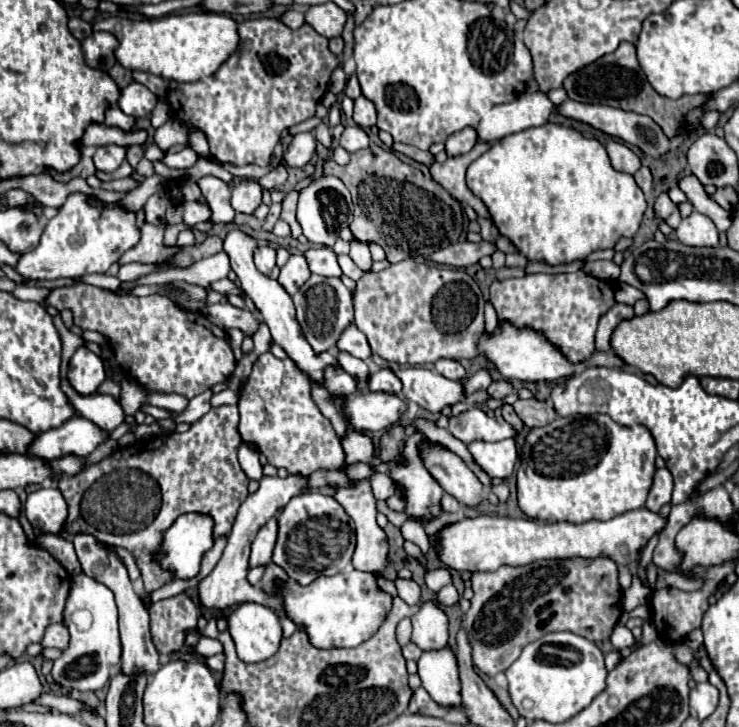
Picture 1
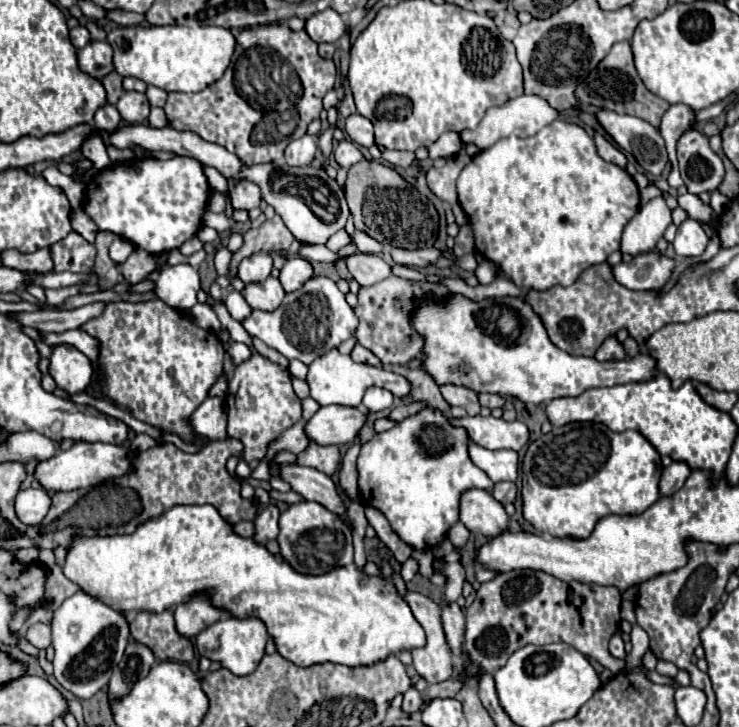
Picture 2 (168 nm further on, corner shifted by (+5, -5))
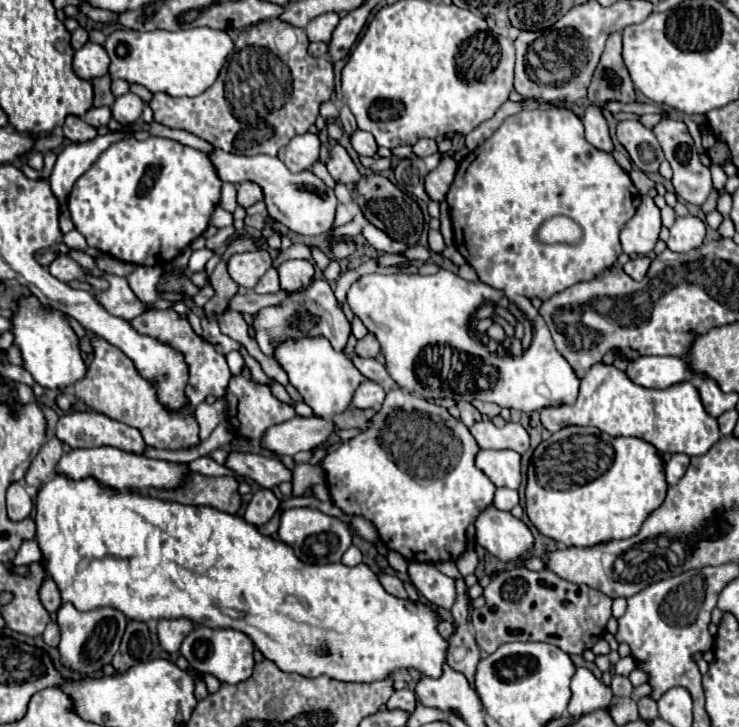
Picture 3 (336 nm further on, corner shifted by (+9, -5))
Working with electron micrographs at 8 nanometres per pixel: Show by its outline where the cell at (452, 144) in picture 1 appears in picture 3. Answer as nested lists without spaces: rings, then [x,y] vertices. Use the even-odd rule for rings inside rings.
[[[418,140],[414,144],[414,154],[416,156],[432,156],[438,152],[438,146],[436,146],[436,140]]]

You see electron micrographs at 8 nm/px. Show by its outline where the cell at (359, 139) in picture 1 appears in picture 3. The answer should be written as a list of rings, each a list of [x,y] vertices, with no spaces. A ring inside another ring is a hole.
[[[336,144],[332,150],[330,150],[330,158],[326,162],[328,166],[328,172],[332,174],[332,178],[336,182],[342,182],[342,184],[356,184],[358,178],[360,178],[360,172],[356,168],[356,164],[352,162],[352,158],[348,156],[348,152]]]

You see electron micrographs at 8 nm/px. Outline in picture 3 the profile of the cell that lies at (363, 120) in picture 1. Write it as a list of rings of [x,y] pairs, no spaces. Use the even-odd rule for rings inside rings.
[[[356,128],[350,136],[352,140],[352,146],[354,150],[360,154],[360,156],[374,156],[376,150],[378,150],[378,144],[374,140],[374,136],[370,136],[370,132],[362,132],[360,128]]]

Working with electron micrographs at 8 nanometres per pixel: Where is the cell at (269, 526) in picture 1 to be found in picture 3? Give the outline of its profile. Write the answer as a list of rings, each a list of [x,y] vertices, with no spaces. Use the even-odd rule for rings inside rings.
[[[258,490],[258,492],[254,492],[254,498],[250,500],[250,504],[246,508],[244,520],[254,526],[262,526],[276,514],[278,504],[280,504],[280,500],[274,496],[272,490]]]

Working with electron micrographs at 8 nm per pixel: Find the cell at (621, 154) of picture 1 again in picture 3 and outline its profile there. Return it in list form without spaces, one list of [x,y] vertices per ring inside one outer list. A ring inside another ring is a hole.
[[[590,106],[586,110],[582,122],[584,122],[584,128],[586,128],[586,140],[592,146],[596,146],[598,150],[612,154],[614,146],[612,146],[610,134],[608,134],[608,124],[606,124],[606,120],[602,116],[602,110],[596,108],[596,106]]]

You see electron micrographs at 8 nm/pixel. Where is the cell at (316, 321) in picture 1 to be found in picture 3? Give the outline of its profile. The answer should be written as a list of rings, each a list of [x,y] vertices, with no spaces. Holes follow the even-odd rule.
[[[314,280],[308,288],[286,294],[286,298],[280,304],[258,310],[252,316],[252,326],[256,332],[256,342],[260,344],[260,350],[264,354],[274,354],[274,344],[278,344],[282,336],[324,336],[338,352],[346,346],[346,340],[350,336],[350,322],[344,316],[326,280]]]

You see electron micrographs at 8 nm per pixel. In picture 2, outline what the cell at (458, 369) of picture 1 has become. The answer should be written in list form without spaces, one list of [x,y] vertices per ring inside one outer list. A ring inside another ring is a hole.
[[[446,386],[446,388],[440,388],[442,390],[442,396],[444,400],[450,404],[450,406],[462,406],[468,416],[476,416],[480,414],[482,406],[478,402],[478,396],[474,392],[470,392],[468,388],[454,388],[454,386]]]

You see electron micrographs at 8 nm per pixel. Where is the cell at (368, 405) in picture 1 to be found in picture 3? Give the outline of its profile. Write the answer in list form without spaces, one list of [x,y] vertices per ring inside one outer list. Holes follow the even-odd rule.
[[[294,416],[288,422],[268,428],[262,438],[262,446],[272,454],[296,454],[300,450],[312,450],[328,442],[328,436],[336,432],[336,424],[320,416]]]

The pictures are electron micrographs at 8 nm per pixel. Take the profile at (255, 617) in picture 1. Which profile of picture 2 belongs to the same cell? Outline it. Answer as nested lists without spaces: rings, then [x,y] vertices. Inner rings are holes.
[[[222,616],[218,622],[214,622],[210,628],[202,630],[196,636],[194,646],[200,652],[200,656],[212,662],[220,662],[222,668],[230,670],[232,674],[248,676],[260,664],[266,642],[268,642],[268,636],[266,636],[266,626],[262,624],[262,620],[254,620],[254,618],[230,620],[230,616]]]

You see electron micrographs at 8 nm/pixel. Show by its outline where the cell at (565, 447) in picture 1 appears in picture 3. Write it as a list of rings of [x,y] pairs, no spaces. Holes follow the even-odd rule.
[[[566,426],[558,432],[554,432],[548,440],[542,440],[536,448],[534,448],[534,454],[530,458],[530,464],[528,464],[528,484],[526,484],[526,514],[530,518],[530,522],[536,526],[536,530],[564,546],[594,546],[594,544],[600,544],[600,542],[608,542],[608,540],[616,540],[616,538],[630,538],[634,536],[642,522],[646,520],[646,516],[656,510],[662,500],[664,500],[664,494],[666,494],[666,478],[664,478],[664,464],[662,464],[662,458],[660,454],[656,452],[656,448],[640,438],[626,438],[626,436],[608,436],[604,432],[600,432],[598,428],[588,428],[588,426]]]

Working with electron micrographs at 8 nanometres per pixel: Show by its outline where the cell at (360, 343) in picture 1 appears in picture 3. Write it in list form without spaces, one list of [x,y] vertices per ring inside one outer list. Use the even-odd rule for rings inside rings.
[[[352,356],[352,362],[354,366],[368,378],[368,380],[374,380],[374,382],[382,382],[388,378],[388,372],[386,372],[386,366],[380,364],[376,358],[362,358],[362,356]]]

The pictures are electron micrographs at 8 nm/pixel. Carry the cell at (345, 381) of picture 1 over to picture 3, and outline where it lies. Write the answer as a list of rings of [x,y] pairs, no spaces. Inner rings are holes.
[[[302,338],[302,340],[286,340],[276,348],[276,360],[288,372],[290,384],[302,394],[304,402],[314,410],[316,416],[332,418],[342,414],[352,404],[356,388],[366,380],[358,368],[354,368],[352,360],[344,352],[336,352],[326,338]]]

